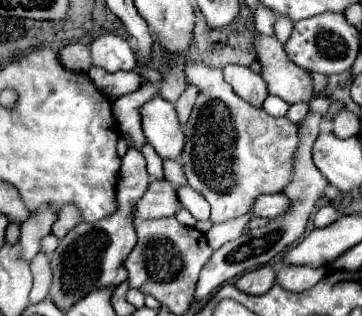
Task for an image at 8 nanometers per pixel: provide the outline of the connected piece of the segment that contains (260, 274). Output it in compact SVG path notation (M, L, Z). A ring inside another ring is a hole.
M262 266L252 272L246 272L238 278L236 286L246 294L266 294L276 284L276 270L272 266Z

